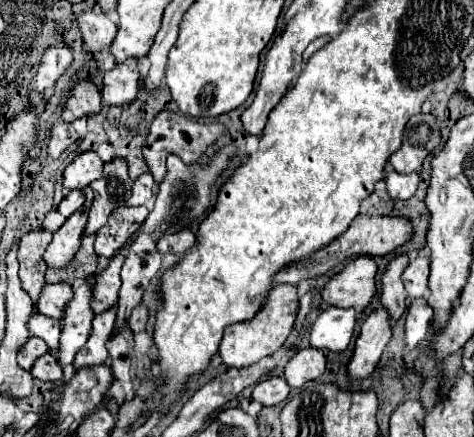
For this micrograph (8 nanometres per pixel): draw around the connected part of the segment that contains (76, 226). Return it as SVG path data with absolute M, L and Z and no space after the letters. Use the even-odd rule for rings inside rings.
M86 187L82 193L86 195L84 207L64 221L64 225L54 233L50 245L46 247L44 259L54 269L66 267L74 259L74 255L80 247L80 239L82 239L82 233L84 233L84 227L86 227L86 221L88 221L88 209L90 209L92 197L94 197L90 187Z

